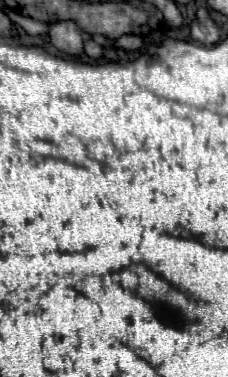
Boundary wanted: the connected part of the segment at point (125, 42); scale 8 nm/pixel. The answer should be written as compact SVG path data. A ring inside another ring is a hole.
M130 34L130 36L122 36L122 38L116 42L116 46L125 51L140 50L142 44L144 44L144 40L142 40L140 36L132 36L132 34Z

